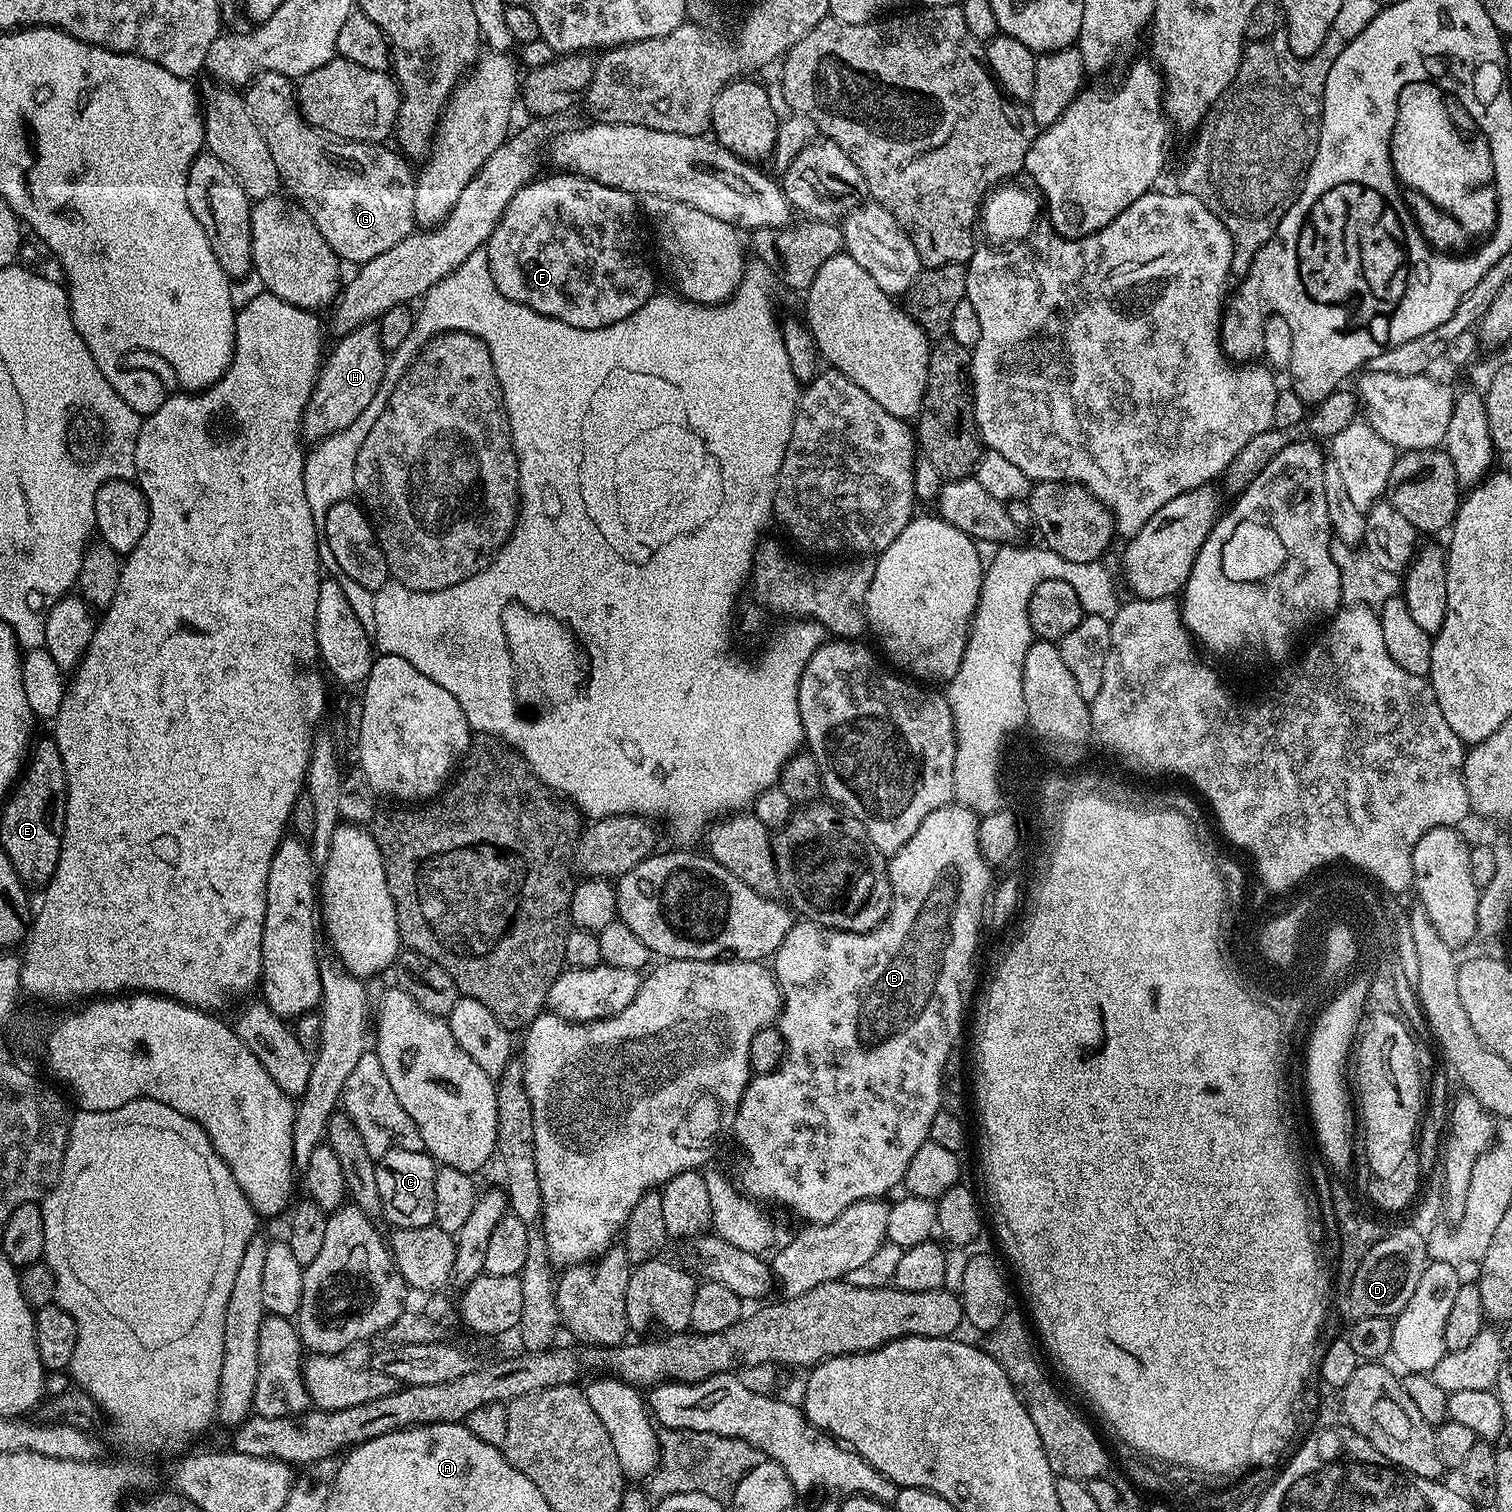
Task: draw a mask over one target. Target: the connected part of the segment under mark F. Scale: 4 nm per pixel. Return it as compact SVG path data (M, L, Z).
M556 174L560 176L548 176L537 178L531 184L520 190L506 206L498 226L493 230L491 238L486 245L488 250L488 269L492 272L494 286L508 300L518 302L522 306L530 306L538 314L548 316L552 320L561 320L575 328L605 328L614 322L622 322L622 318L630 318L634 310L638 310L657 291L656 276L648 265L646 257L640 253L640 216L637 197L630 192L623 192L610 186L602 186L597 180L588 180L584 176L575 174Z

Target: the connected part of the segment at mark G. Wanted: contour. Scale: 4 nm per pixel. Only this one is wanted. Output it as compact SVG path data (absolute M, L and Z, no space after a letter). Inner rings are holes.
M261 72L253 76L242 95L250 118L254 118L254 126L258 126L262 138L266 138L270 158L274 158L274 166L278 166L281 185L285 189L288 187L287 195L294 198L306 210L306 214L310 214L314 226L318 226L322 238L326 238L341 261L348 263L349 260L352 266L370 262L370 258L378 258L378 254L390 250L390 246L398 246L402 238L414 231L416 177L413 169L408 169L409 161L403 155L395 151L361 150L329 138L320 129L312 127L300 114L293 81L277 72Z

